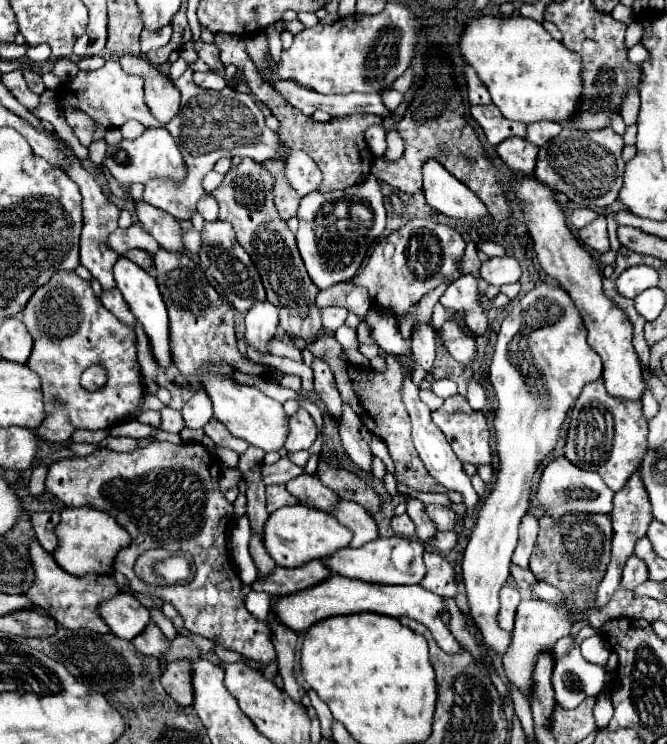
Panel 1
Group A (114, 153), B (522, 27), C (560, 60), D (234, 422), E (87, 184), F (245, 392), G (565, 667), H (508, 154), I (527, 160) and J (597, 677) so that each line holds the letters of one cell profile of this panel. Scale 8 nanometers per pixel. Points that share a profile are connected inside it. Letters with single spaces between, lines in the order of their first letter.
A
B C
D F
E
G J
H I

